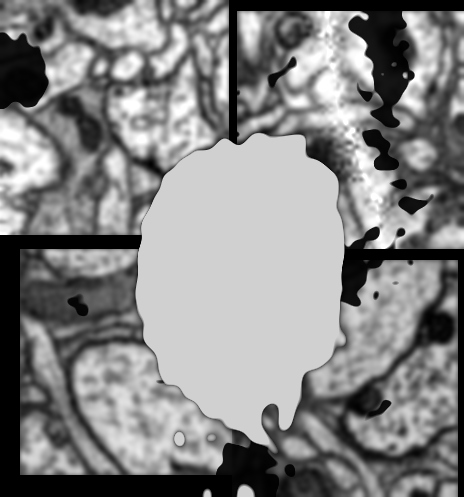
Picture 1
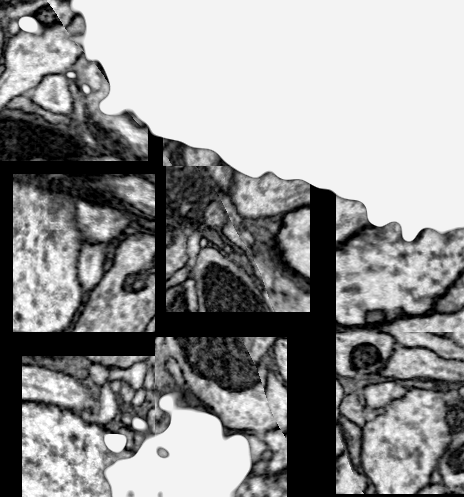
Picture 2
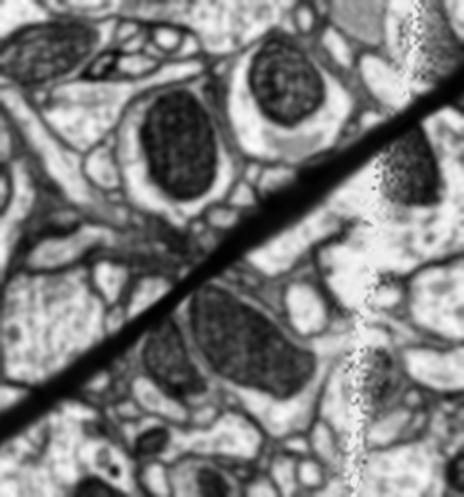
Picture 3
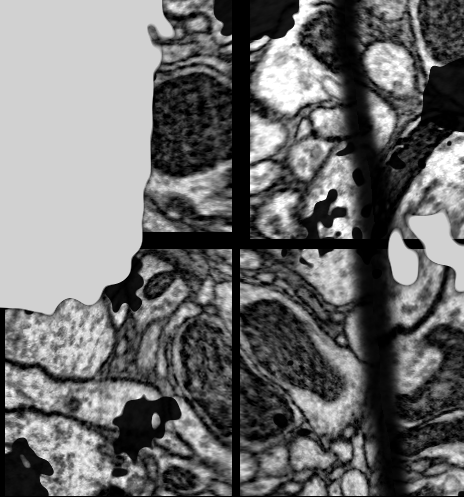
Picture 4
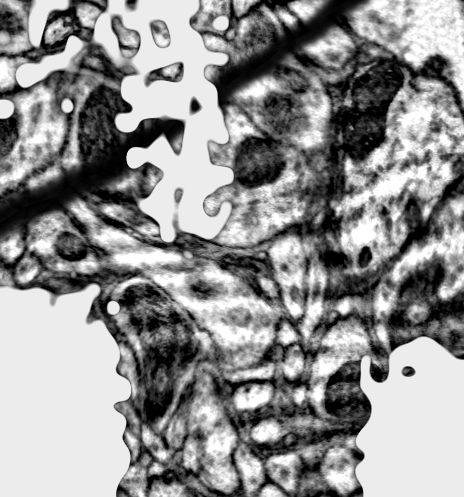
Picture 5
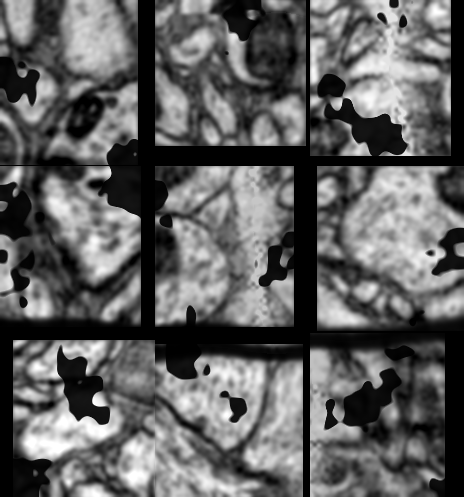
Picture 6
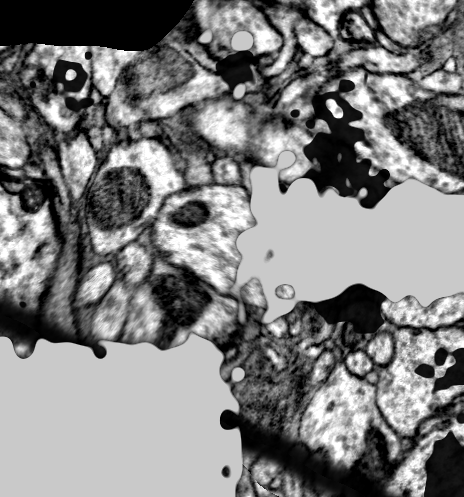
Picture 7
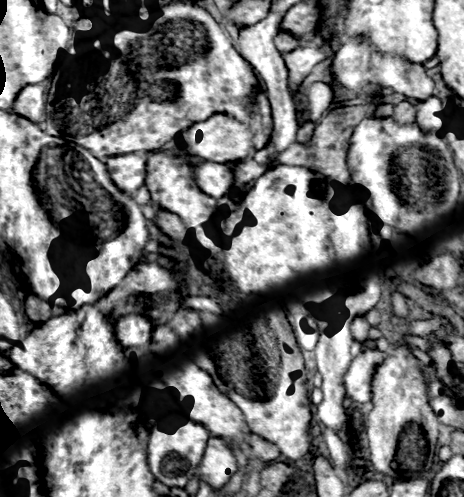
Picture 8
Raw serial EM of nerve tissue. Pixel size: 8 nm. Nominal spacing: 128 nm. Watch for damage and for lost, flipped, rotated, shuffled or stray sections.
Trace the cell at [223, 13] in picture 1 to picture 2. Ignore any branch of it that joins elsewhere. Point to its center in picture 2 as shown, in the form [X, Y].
[378, 395]

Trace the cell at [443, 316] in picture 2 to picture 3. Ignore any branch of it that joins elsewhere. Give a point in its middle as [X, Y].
[389, 296]

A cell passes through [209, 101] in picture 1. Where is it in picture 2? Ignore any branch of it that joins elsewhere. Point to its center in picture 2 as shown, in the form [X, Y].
[354, 438]

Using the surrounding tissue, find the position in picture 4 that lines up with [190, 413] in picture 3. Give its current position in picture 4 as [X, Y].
[258, 443]

